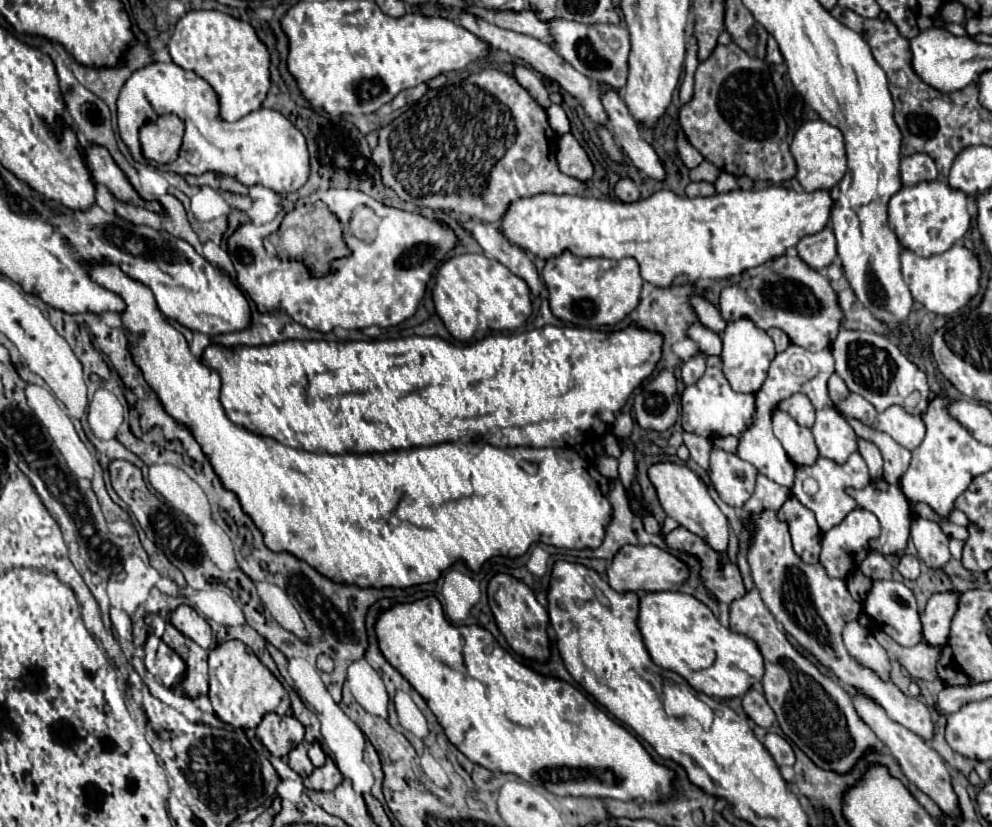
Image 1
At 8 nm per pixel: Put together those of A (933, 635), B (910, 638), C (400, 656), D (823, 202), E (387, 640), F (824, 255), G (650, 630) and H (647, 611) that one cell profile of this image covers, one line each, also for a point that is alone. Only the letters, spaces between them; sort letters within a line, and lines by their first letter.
A
B
C E
D
F
G H

